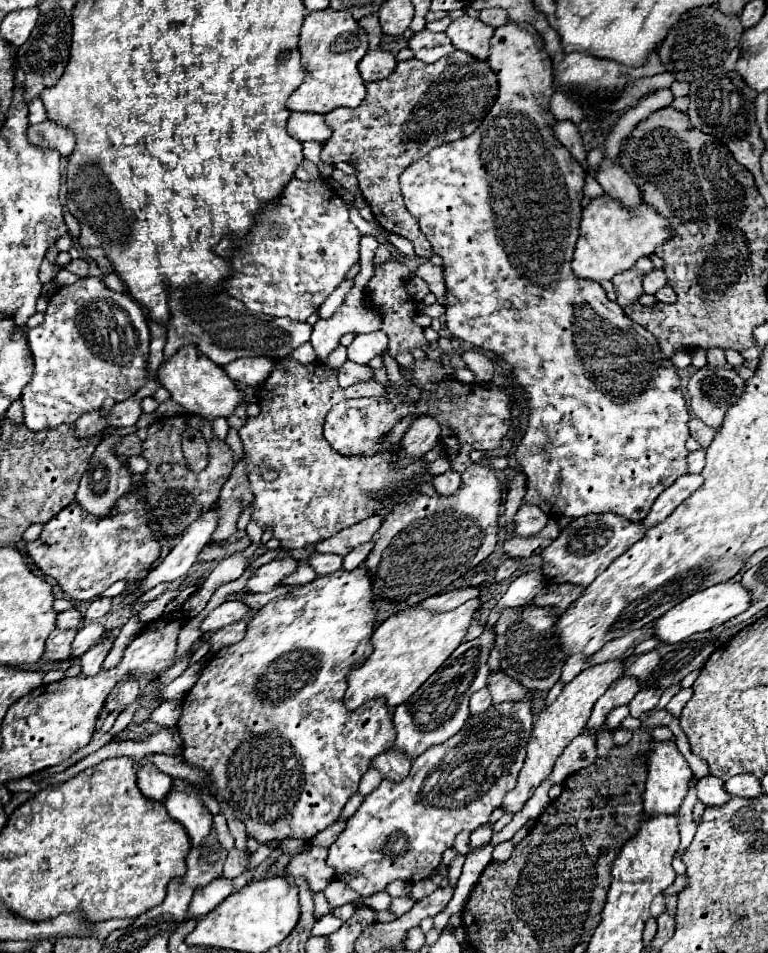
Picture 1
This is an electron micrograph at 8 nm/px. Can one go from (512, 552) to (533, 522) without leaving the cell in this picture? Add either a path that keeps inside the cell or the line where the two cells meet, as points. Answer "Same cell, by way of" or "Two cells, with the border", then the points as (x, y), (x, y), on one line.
Two cells, with the border (514, 535), (529, 537), (533, 534), (538, 534), (542, 529), (544, 529), (545, 524), (547, 524), (547, 522), (550, 520), (550, 517)

